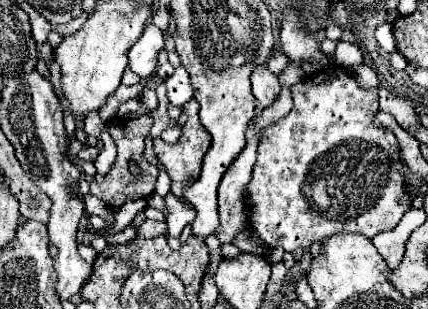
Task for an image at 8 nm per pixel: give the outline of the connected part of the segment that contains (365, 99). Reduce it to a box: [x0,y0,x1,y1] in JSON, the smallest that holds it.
[246,64,412,260]

